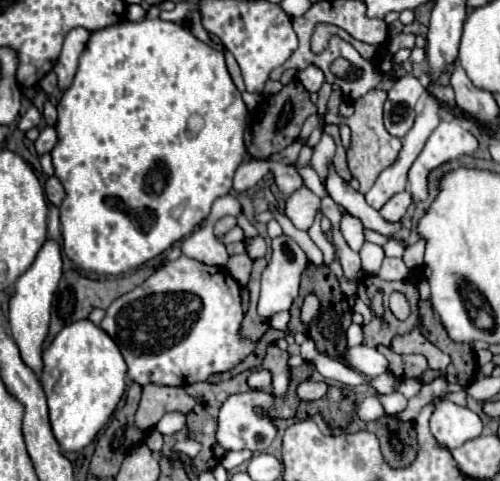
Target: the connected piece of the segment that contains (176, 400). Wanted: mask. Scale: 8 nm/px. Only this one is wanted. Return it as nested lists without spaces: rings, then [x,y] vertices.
[[[144,385],[142,401],[136,411],[136,425],[140,429],[152,429],[168,411],[182,411],[182,405],[194,405],[196,399],[184,391],[184,387],[168,385]]]

